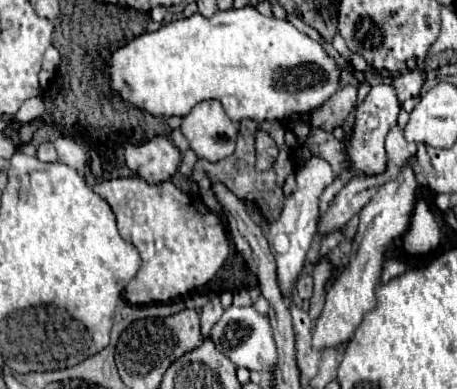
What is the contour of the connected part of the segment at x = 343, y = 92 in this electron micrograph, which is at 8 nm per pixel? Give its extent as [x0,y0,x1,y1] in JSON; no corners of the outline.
[313,85,357,133]

